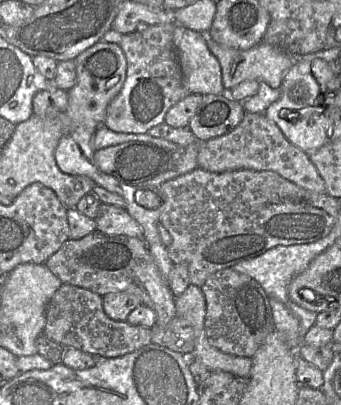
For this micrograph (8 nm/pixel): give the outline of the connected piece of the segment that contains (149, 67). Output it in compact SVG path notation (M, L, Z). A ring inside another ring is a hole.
M175 23L143 26L123 34L119 45L126 56L126 79L121 91L108 105L102 126L115 132L145 134L163 123L167 111L190 94L183 84L173 43L175 26Z

